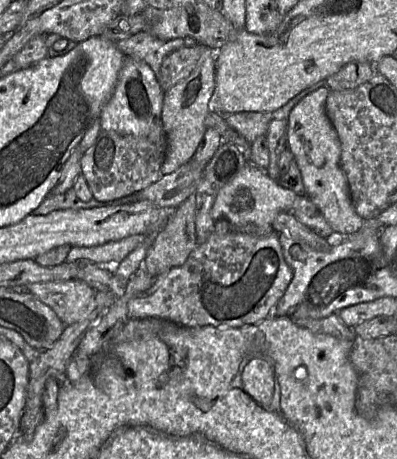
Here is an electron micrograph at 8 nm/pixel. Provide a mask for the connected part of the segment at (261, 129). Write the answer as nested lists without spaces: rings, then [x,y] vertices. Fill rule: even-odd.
[[[318,82],[311,87],[301,91],[291,100],[289,100],[281,108],[272,112],[239,112],[226,113],[219,109],[213,108],[212,111],[217,113],[224,121],[235,130],[238,134],[244,137],[250,144],[259,136],[264,136],[268,132],[269,124],[272,120],[285,120],[292,108],[307,94],[324,85],[324,82]]]

